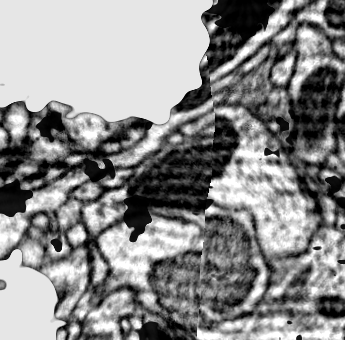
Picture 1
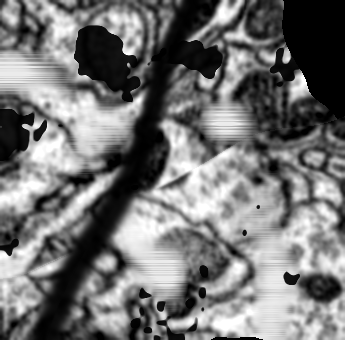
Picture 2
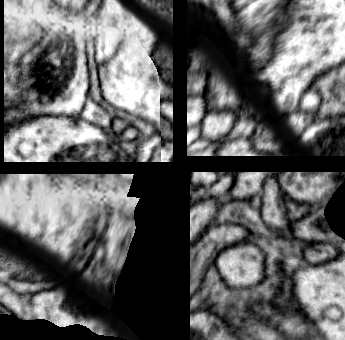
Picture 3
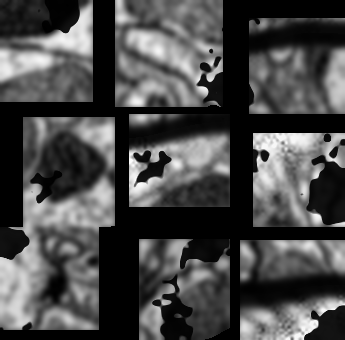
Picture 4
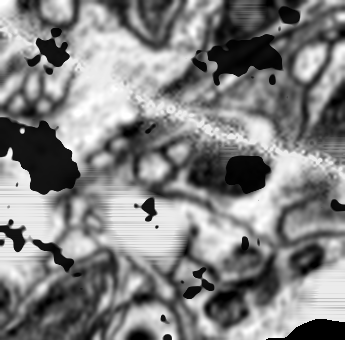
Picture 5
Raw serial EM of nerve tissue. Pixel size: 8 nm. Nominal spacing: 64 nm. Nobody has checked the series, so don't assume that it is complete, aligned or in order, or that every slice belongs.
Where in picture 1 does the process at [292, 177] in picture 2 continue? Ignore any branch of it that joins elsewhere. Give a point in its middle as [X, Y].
[328, 204]

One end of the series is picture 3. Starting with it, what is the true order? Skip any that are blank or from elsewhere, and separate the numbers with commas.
3, 4, 1, 2, 5

